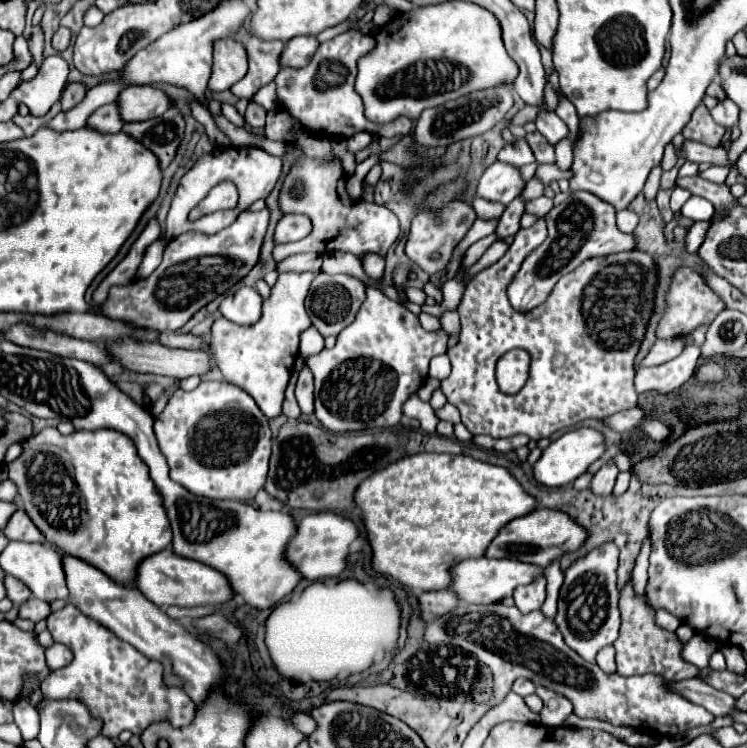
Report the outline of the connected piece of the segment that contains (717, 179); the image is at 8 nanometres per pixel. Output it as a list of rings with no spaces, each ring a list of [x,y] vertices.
[[[709,166],[707,170],[701,172],[701,176],[703,176],[705,180],[715,182],[715,184],[723,184],[725,178],[727,178],[727,174],[729,174],[729,168],[713,168],[713,166]]]

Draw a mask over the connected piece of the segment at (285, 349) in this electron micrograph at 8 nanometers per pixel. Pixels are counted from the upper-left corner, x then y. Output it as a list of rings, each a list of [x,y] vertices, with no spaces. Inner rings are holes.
[[[283,272],[271,288],[271,296],[263,302],[263,316],[259,322],[241,326],[227,318],[219,318],[213,324],[211,350],[217,360],[217,368],[229,384],[245,390],[267,418],[277,418],[281,414],[285,388],[299,350],[299,334],[311,326],[305,298],[313,278],[315,272]]]

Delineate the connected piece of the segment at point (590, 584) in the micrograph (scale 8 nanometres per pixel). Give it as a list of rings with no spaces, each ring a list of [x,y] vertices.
[[[603,544],[565,570],[565,582],[559,594],[559,612],[555,616],[555,624],[561,630],[565,644],[589,662],[595,662],[597,652],[613,644],[619,636],[619,590],[615,584],[617,556],[619,552],[615,544]]]

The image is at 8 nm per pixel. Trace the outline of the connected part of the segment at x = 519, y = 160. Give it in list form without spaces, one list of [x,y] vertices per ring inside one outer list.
[[[519,140],[517,144],[509,144],[505,146],[499,154],[497,154],[497,160],[499,162],[505,162],[505,164],[511,164],[515,168],[521,168],[525,164],[531,164],[535,162],[535,156],[529,148],[529,144],[525,140]]]

